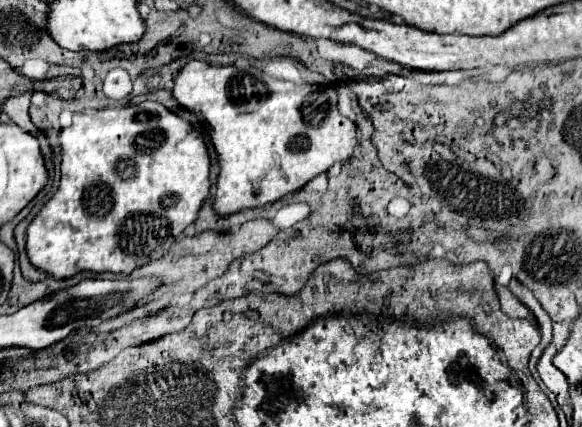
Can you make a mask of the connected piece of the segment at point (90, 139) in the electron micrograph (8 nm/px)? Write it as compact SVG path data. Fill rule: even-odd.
M142 102L134 106L124 106L124 108L104 108L94 114L74 114L72 126L64 128L60 132L60 142L62 142L62 178L60 178L60 188L58 192L42 206L42 210L36 214L36 218L30 222L28 232L26 232L26 254L32 266L52 274L54 278L72 278L78 272L90 270L90 272L124 272L130 274L132 270L164 256L168 248L174 244L174 240L184 232L186 226L190 226L198 218L198 210L202 208L202 202L206 200L210 192L210 156L204 144L202 134L188 122L164 108L158 102Z

